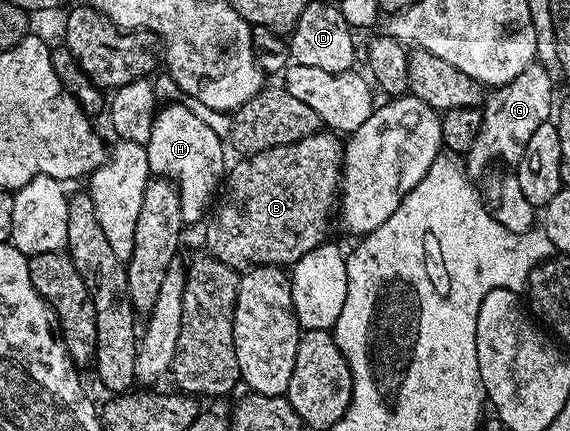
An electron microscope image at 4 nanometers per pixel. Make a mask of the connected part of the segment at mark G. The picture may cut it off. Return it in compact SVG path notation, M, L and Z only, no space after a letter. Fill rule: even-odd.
M533 63L518 75L518 79L510 79L510 83L493 88L487 94L482 105L482 131L478 131L478 139L474 139L474 147L470 147L466 155L469 177L479 179L495 161L505 161L509 167L520 164L522 155L526 155L526 143L530 143L534 131L553 116L552 85L553 77L541 65Z

